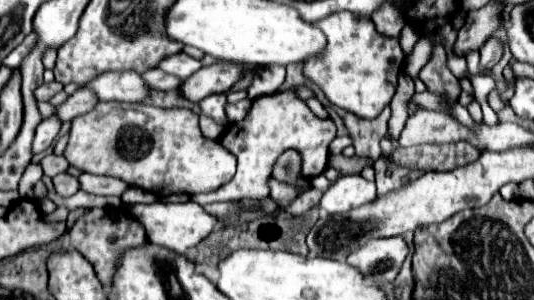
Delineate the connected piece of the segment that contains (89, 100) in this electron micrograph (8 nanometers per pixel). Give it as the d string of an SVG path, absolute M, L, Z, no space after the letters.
M77 90L75 94L71 94L63 104L55 106L55 116L61 120L61 122L67 122L67 120L73 120L75 116L79 114L85 114L89 112L93 106L95 106L95 96L91 96L89 90Z

